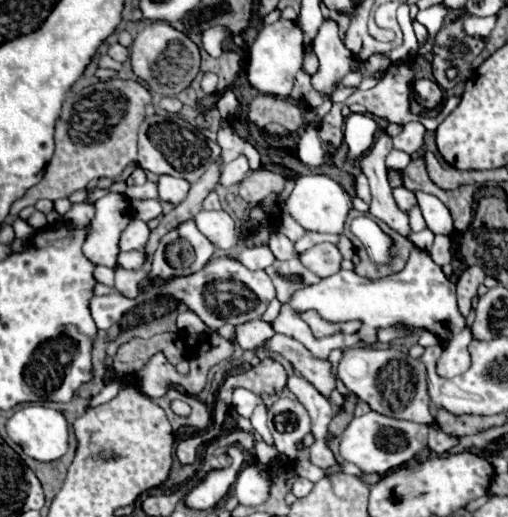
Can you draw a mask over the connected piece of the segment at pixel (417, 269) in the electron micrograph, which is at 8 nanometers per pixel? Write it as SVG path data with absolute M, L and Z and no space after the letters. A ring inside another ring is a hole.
M418 247L410 253L406 265L402 271L382 277L382 279L366 279L356 275L354 271L344 271L340 269L338 273L322 279L316 285L302 287L300 291L294 293L292 301L282 305L280 315L272 323L274 331L284 333L296 341L300 341L306 349L310 349L316 357L328 359L328 353L332 349L350 349L358 341L364 343L374 343L376 341L376 329L380 327L390 327L396 323L404 323L406 327L414 329L426 329L440 339L448 343L444 349L440 361L438 361L438 373L442 377L456 377L468 371L466 367L466 347L470 345L470 329L466 329L466 319L460 315L458 305L456 305L456 285L448 281L448 277L442 273L442 269L430 259L430 255ZM306 309L316 309L326 321L340 323L340 321L352 321L358 319L362 321L362 327L352 333L352 335L330 335L330 337L314 337L308 323L304 323L300 317L296 317L296 311L306 311Z

